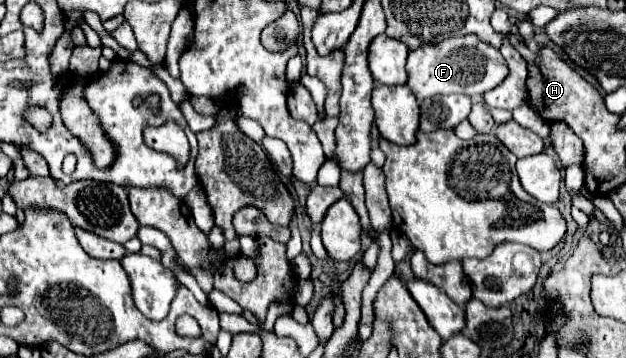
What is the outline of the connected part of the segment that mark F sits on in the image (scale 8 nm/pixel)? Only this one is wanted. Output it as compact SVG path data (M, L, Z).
M476 35L450 37L438 45L426 45L408 53L408 87L414 91L418 101L432 95L448 95L448 93L464 93L470 97L484 95L494 89L508 77L508 65L498 49L492 45L484 45Z

